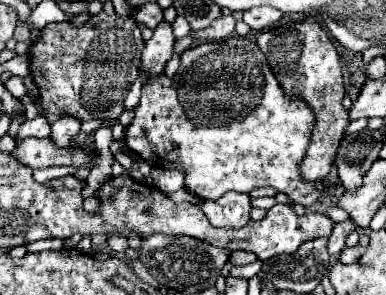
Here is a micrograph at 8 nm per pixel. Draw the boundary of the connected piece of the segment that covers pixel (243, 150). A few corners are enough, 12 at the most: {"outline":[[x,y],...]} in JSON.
{"outline":[[246,37],[150,77],[130,151],[202,199],[310,207],[312,109]]}

